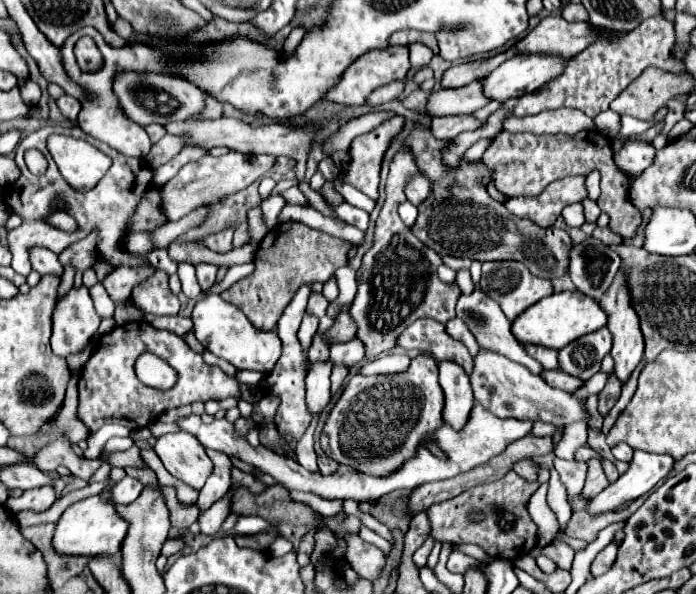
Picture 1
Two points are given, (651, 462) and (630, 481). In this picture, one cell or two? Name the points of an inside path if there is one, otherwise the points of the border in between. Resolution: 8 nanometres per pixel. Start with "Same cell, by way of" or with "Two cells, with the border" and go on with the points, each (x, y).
Same cell, by way of (642, 475)

